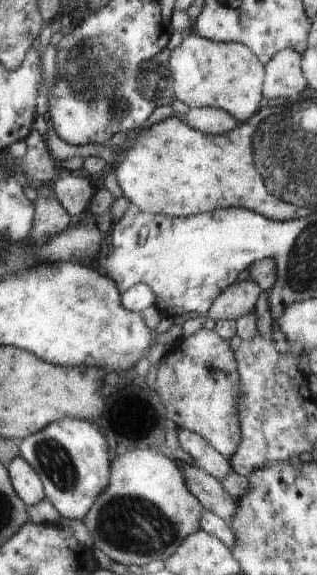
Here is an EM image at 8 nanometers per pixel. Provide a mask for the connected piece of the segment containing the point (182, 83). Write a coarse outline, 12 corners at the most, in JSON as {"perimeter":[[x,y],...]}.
{"perimeter":[[189,32],[162,97],[249,121],[264,95],[249,46]]}

